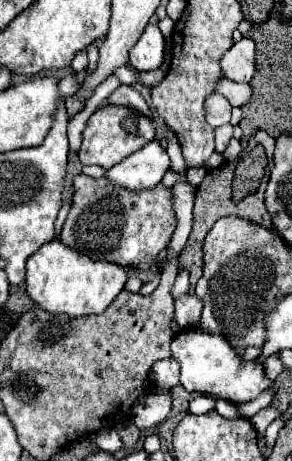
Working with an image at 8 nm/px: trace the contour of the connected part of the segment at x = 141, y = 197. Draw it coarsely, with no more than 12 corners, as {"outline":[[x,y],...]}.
{"outline":[[75,177],[61,241],[137,267],[177,227],[173,191]]}

